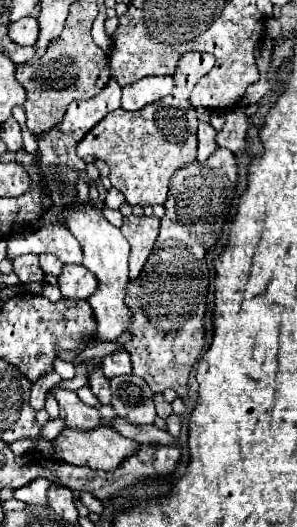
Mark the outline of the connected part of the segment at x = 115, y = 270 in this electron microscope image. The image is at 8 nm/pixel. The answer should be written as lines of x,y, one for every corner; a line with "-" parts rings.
62,183
60,189
60,201
62,207
68,209
66,217
66,227
70,233
80,241
82,251
84,251
84,267
90,269
96,279
98,279
98,289
88,297
88,303
94,309
94,317
98,321
98,343
104,341
114,341
118,339
126,327
130,325
130,311
124,305
124,295
126,295
126,285
128,285
128,253
130,245
124,239
122,231
106,221
100,209
94,209
92,203
82,203
76,195
76,189
70,183

